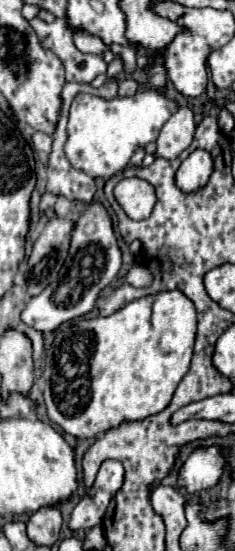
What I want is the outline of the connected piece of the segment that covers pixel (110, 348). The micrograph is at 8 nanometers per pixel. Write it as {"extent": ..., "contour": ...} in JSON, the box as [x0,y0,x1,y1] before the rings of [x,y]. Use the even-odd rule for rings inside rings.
{"extent":[44,290,196,438],"contour":[[[180,290],[158,292],[132,300],[112,316],[76,318],[64,322],[56,330],[54,342],[44,358],[44,402],[50,420],[76,438],[96,438],[98,434],[116,428],[124,420],[144,420],[158,414],[170,404],[176,384],[190,368],[194,336],[196,310],[192,300],[188,300],[188,296],[184,296]]]}

